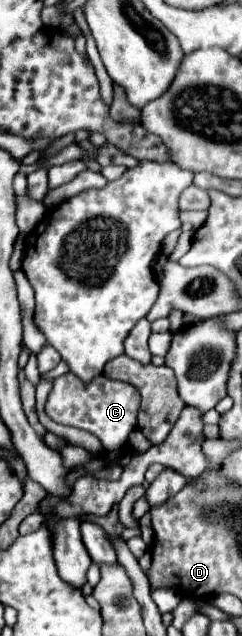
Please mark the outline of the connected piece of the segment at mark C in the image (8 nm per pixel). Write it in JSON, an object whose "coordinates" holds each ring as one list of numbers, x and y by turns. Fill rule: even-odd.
{"coordinates":[[66,373,54,381,54,389,48,395,44,413,56,423,94,433,100,439,104,451,122,451,128,445,128,435,136,429,138,405,140,393,128,383,112,381,104,375,84,383,76,375]]}

